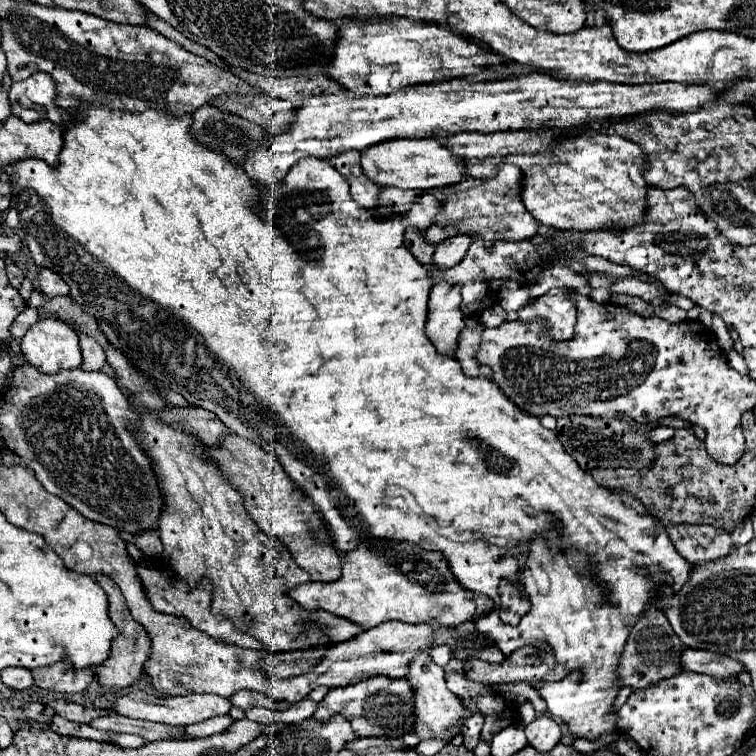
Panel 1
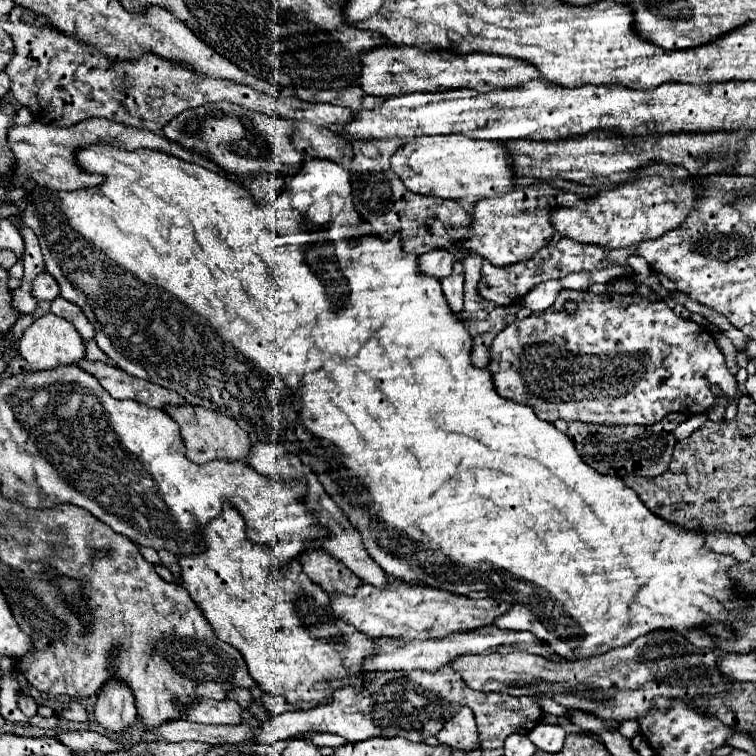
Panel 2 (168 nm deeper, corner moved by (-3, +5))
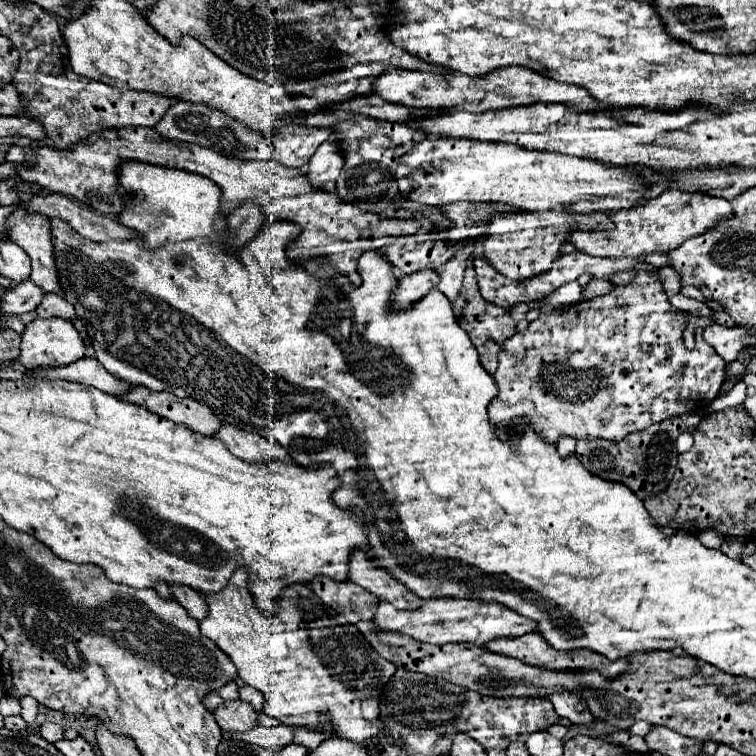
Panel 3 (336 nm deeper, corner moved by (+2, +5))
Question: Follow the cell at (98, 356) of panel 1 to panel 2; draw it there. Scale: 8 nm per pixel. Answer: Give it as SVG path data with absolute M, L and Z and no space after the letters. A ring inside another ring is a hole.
M58 296L58 298L52 302L50 312L56 314L56 316L62 316L62 318L66 318L66 320L70 320L70 322L76 326L76 330L80 332L80 336L82 336L84 340L94 338L94 328L90 326L88 318L82 314L82 310L80 310L76 304L72 304L72 302L64 300L62 296Z

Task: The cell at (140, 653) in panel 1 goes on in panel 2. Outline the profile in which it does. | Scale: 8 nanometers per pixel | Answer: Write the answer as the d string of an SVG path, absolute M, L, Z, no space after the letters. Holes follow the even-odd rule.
M108 682L98 694L96 722L110 734L124 734L136 722L134 696L122 686L122 682Z

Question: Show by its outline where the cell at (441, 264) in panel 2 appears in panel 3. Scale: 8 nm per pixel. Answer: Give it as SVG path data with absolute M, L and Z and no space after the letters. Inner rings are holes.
M423 268L413 274L407 274L403 280L399 280L399 288L393 296L393 306L407 308L415 300L423 298L431 288L435 288L439 282L439 274L433 268Z

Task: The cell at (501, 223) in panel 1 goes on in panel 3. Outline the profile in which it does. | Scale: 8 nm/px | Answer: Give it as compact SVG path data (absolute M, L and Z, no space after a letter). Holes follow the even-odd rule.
M557 210L545 212L505 212L499 218L492 218L485 227L493 227L493 233L487 234L483 244L483 256L491 266L511 278L511 280L525 280L547 272L551 262L559 256L559 246L567 242L571 230L611 230L613 222L607 214L569 214Z

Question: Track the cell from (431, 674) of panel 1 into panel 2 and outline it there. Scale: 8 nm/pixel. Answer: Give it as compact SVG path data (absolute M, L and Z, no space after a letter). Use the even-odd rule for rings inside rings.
M460 708L460 712L454 718L450 718L444 724L444 728L436 734L436 738L444 746L464 750L464 752L472 752L472 750L480 748L480 738L476 732L474 716L466 708Z

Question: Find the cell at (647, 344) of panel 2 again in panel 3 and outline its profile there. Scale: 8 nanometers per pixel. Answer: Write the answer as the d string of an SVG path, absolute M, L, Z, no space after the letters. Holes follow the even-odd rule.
M641 264L637 268L637 276L631 284L627 286L615 286L615 290L611 290L605 296L597 296L591 300L581 300L577 304L571 304L567 308L561 310L553 310L553 312L541 312L537 320L529 322L529 326L523 332L515 332L511 338L507 338L501 344L501 352L499 352L499 368L493 374L493 378L499 384L499 394L491 400L491 408L489 408L489 418L491 422L497 422L497 426L501 428L509 428L515 422L527 422L533 424L533 428L543 434L543 438L547 442L557 442L559 436L573 436L573 438L605 438L605 440L621 440L631 432L639 432L649 428L655 422L661 422L665 418L671 416L679 416L685 412L695 412L695 410L703 410L705 406L709 406L719 390L721 384L725 380L725 360L703 340L701 336L701 328L695 330L695 348L685 348L683 344L683 330L685 330L685 314L677 308L671 306L671 302L667 300L659 278L651 276L651 266L649 264Z

